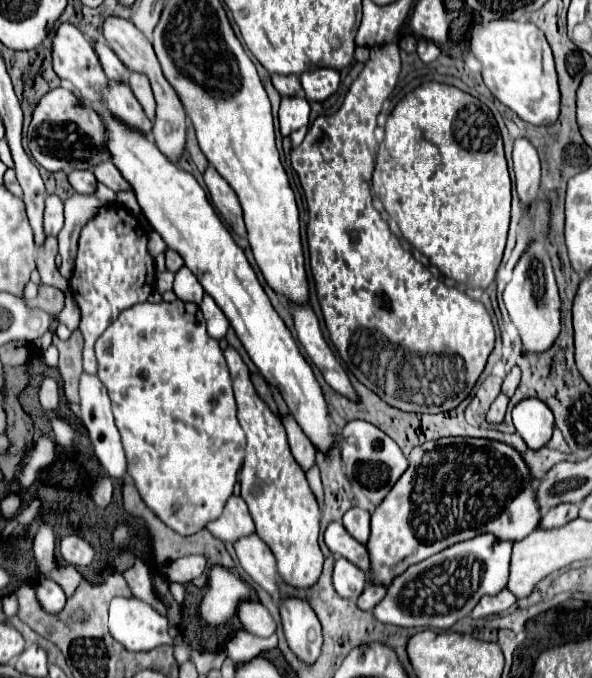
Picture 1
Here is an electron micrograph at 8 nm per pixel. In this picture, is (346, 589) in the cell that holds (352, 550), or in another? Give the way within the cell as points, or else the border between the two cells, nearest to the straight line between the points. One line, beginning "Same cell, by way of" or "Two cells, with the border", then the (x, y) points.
Two cells, with the border (336, 556), (346, 558), (349, 562), (355, 564), (359, 570), (368, 574)

